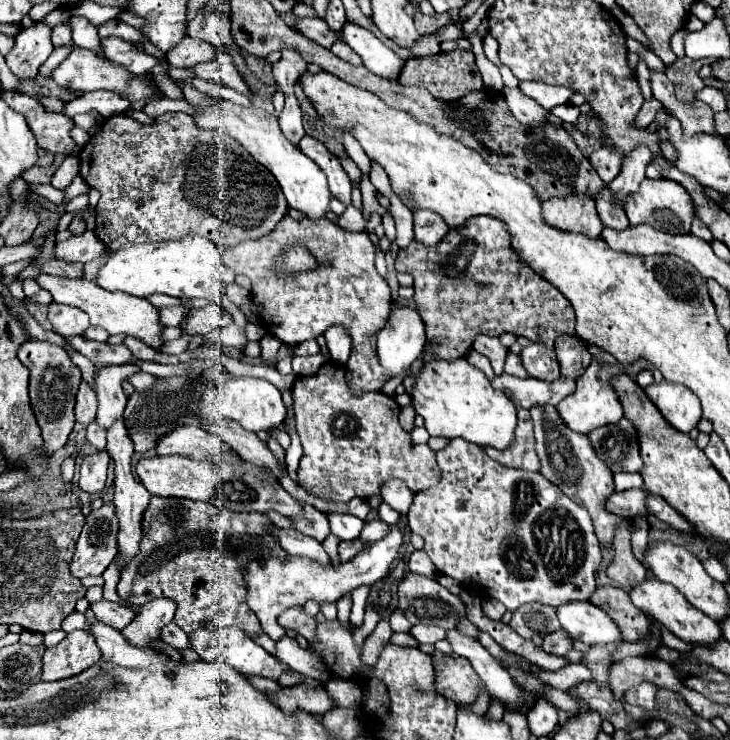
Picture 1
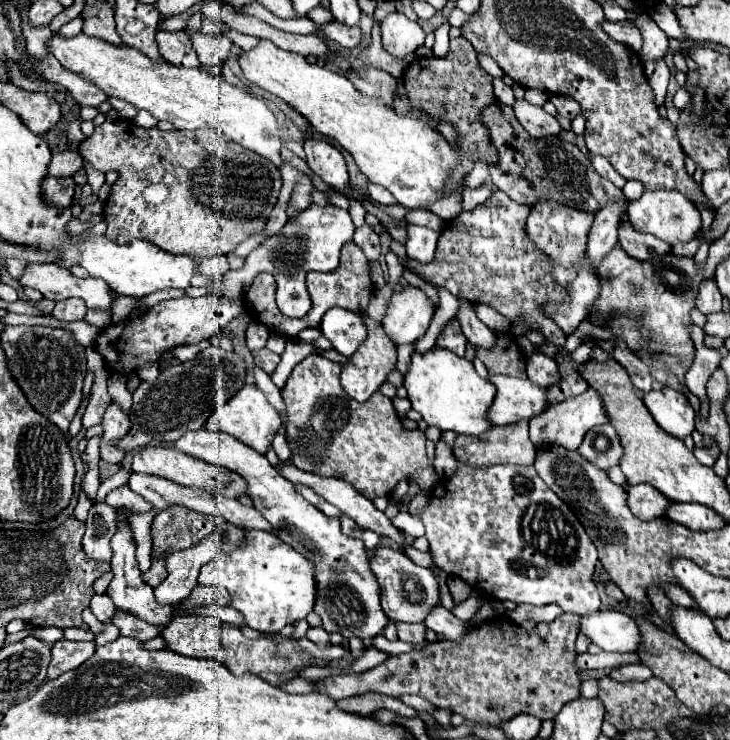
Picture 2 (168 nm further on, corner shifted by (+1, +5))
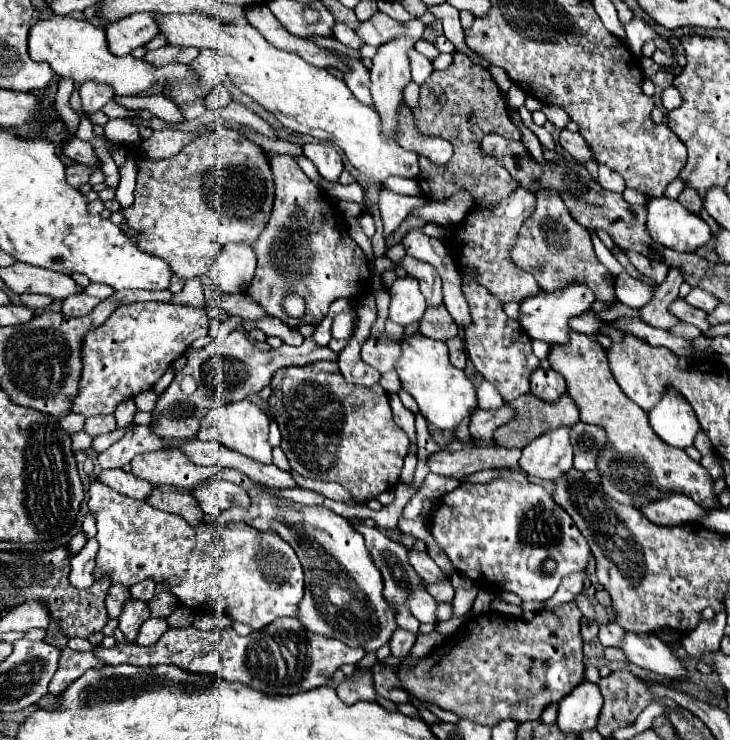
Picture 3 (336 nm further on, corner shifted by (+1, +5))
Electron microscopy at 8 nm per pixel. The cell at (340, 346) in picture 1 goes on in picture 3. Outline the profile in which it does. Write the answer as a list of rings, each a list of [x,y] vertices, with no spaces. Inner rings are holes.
[[[344,310],[344,312],[338,312],[334,316],[334,322],[332,322],[332,336],[336,340],[348,340],[352,336],[352,324],[356,320],[356,312],[354,310]]]

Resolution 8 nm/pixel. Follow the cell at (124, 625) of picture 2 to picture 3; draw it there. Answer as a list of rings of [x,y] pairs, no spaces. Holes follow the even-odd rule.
[[[148,618],[136,636],[136,644],[140,646],[152,646],[158,642],[158,638],[168,630],[168,622],[166,618]]]

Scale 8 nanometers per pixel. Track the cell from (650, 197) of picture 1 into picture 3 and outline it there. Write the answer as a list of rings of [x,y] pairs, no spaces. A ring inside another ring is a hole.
[[[660,196],[648,198],[648,234],[654,242],[672,248],[676,252],[694,252],[710,240],[708,224],[684,206],[678,200]]]

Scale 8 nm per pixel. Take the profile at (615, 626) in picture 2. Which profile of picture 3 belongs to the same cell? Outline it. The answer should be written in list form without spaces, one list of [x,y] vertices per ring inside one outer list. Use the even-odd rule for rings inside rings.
[[[624,632],[620,650],[626,654],[628,662],[656,672],[660,676],[672,678],[672,680],[686,680],[688,672],[682,668],[680,660],[672,654],[670,646],[658,640],[656,634],[628,634]]]

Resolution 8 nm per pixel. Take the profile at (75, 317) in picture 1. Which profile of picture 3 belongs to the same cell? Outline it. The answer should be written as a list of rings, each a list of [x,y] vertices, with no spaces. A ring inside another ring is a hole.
[[[82,292],[82,294],[76,294],[76,296],[70,296],[70,298],[66,298],[64,302],[62,302],[62,314],[66,314],[66,316],[86,316],[86,314],[90,314],[90,310],[94,308],[94,306],[98,306],[98,298],[94,298],[94,296],[88,296],[86,292]]]

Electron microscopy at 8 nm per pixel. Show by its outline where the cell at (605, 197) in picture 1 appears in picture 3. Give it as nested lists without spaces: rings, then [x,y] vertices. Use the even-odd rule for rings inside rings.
[[[626,250],[624,254],[634,264],[634,268],[638,270],[638,274],[652,278],[656,284],[662,284],[666,280],[669,267],[664,262],[660,262],[660,260],[648,260],[642,254],[636,254],[636,252],[630,252],[630,250]]]

